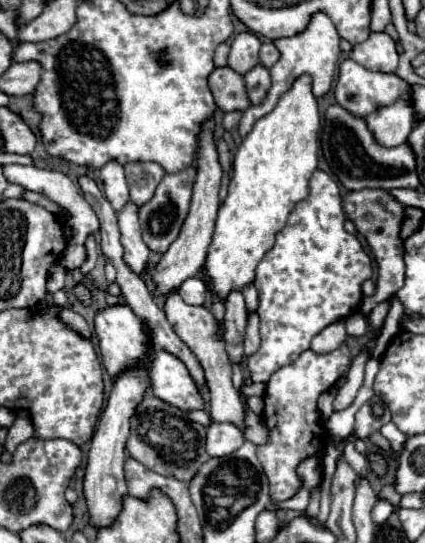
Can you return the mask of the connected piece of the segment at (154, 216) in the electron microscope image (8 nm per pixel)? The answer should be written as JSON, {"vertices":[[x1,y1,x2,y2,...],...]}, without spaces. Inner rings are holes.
{"vertices":[[188,167,188,169,184,169,180,173,174,173,174,175,166,175,160,181,160,185,156,187,154,197,146,205,140,207,138,217,140,217,142,239,144,239,144,243,148,245,150,251,164,253,170,247,170,243,178,237,180,227,182,227,182,223,186,219,186,213,188,213,192,185,194,185,194,175,196,175,194,167]]}

